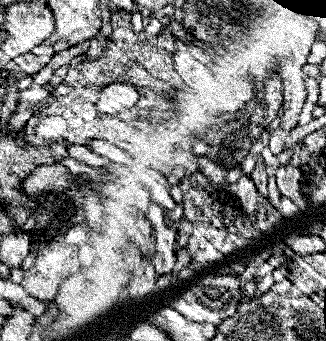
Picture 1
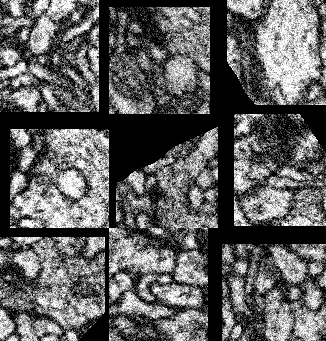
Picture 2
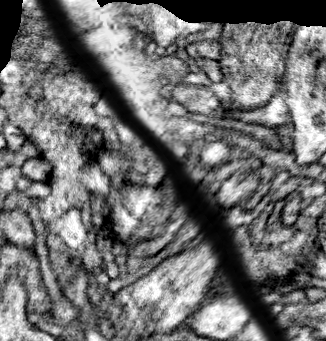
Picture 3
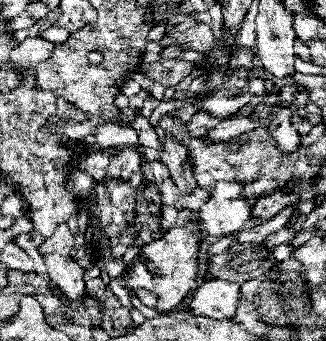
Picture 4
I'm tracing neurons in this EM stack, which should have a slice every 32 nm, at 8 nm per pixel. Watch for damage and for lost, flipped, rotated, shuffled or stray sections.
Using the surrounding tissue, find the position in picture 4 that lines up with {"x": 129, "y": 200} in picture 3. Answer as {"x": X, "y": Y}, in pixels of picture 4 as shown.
{"x": 109, "y": 189}

